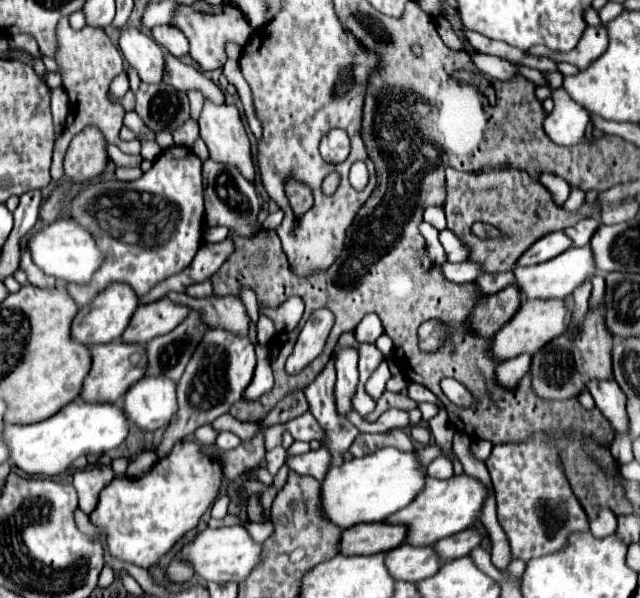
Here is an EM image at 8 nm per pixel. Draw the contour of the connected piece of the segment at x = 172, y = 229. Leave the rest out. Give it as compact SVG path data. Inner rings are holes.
M188 147L166 149L138 181L98 181L84 185L72 201L72 217L94 233L106 253L106 265L94 273L90 285L66 285L80 307L88 305L98 291L112 281L126 281L144 297L160 281L184 271L204 233L204 197L202 197L202 161Z

